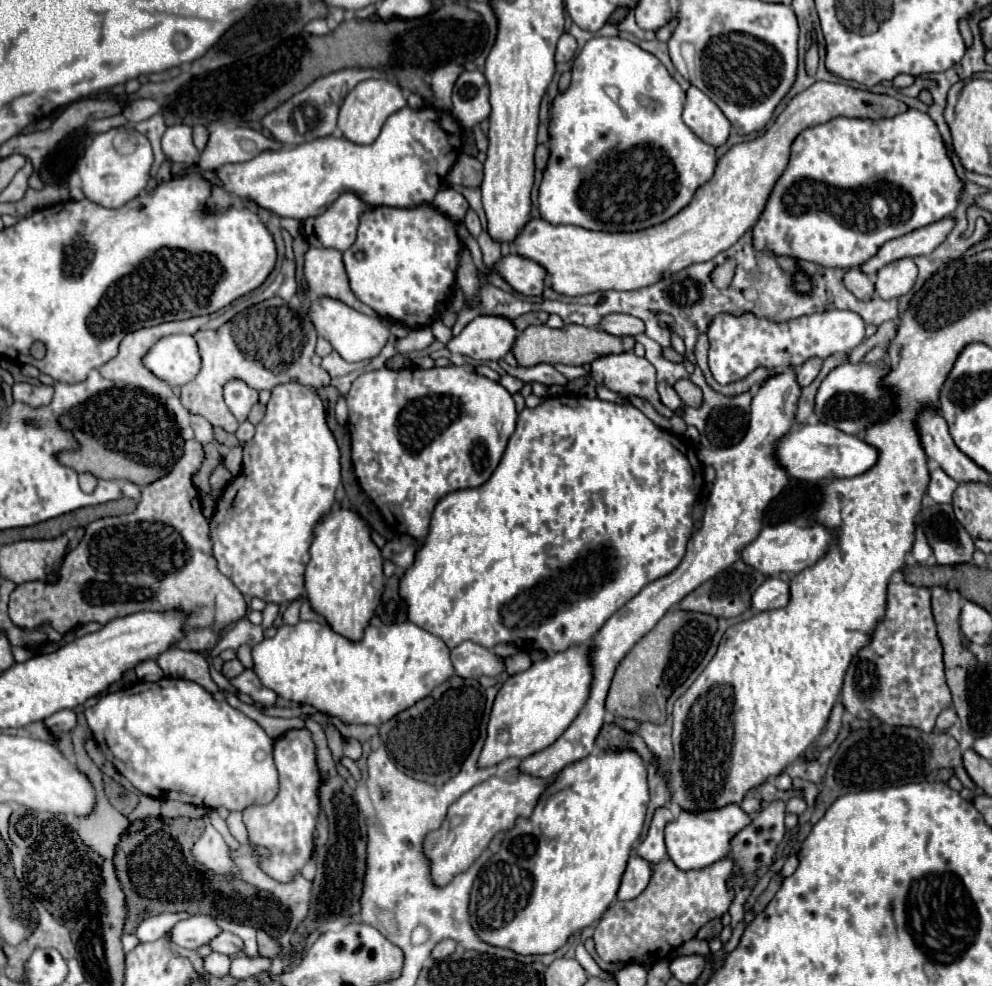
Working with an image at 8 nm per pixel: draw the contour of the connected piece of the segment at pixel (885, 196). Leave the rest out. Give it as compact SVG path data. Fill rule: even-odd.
M910 109L908 113L900 113L892 119L884 119L884 121L868 121L868 119L848 119L848 117L836 117L828 123L816 125L816 127L808 127L804 129L796 141L792 143L792 157L790 163L786 167L786 171L782 173L782 177L778 179L776 187L772 189L772 195L766 203L764 213L760 215L758 223L752 227L754 231L754 241L756 241L756 249L766 249L772 253L780 253L780 255L792 255L796 259L804 259L804 261L812 261L824 267L860 267L864 261L868 261L870 257L874 257L880 249L880 245L884 245L890 239L902 237L914 229L920 229L928 223L940 221L948 215L952 215L952 211L958 205L958 195L962 191L962 181L958 179L952 161L946 155L942 137L938 133L936 123L922 111Z

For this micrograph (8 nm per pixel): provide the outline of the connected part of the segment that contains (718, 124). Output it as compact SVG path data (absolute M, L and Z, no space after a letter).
M694 85L686 91L686 95L688 101L682 113L684 123L712 147L724 145L730 135L730 121L720 111L720 107Z

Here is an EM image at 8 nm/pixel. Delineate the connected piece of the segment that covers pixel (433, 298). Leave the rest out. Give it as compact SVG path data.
M430 203L398 209L398 207L372 207L372 211L364 211L360 215L358 239L350 249L344 251L344 267L350 279L352 293L370 309L374 309L380 317L404 323L408 329L430 327L438 319L438 307L448 303L452 297L456 269L460 263L460 253L464 249L464 241L458 235L458 221L440 213Z

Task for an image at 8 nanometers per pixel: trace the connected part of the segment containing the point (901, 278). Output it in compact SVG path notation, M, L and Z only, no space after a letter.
M898 259L882 267L876 275L876 295L882 299L898 299L906 295L918 277L918 267L912 259Z

